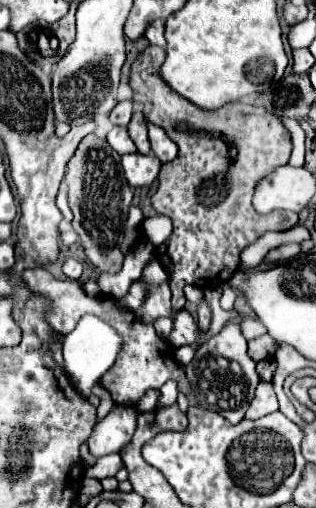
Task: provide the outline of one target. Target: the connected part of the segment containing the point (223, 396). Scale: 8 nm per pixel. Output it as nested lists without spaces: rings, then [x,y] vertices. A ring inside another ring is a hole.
[[[233,322],[225,324],[219,334],[211,336],[205,344],[201,344],[201,348],[195,350],[193,360],[185,366],[185,374],[195,400],[203,408],[209,408],[227,418],[231,424],[243,420],[245,408],[249,408],[249,400],[253,400],[253,392],[259,384],[255,362],[247,356],[247,340],[243,338],[239,324]]]

